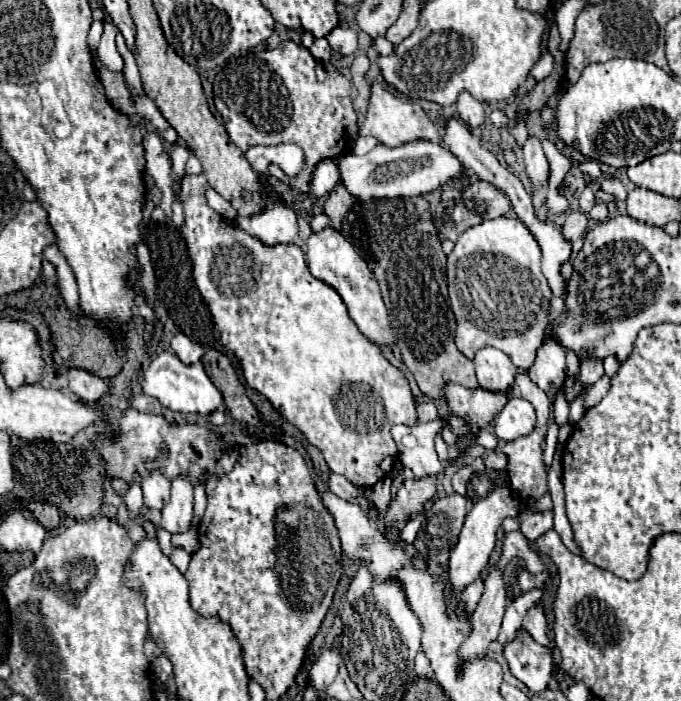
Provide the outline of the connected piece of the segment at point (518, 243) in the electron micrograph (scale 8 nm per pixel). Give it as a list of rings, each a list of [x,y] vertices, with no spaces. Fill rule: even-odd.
[[[494,218],[484,220],[466,232],[462,232],[454,244],[454,250],[448,254],[448,294],[450,306],[454,310],[458,328],[456,328],[456,346],[466,358],[474,358],[478,348],[494,346],[510,356],[514,366],[526,370],[532,366],[536,348],[540,348],[544,340],[544,332],[548,326],[548,308],[552,290],[540,268],[540,246],[534,236],[528,232],[526,224],[518,218]]]

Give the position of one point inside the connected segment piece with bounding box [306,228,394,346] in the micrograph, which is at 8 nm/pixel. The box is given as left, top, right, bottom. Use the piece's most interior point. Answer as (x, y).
(331, 258)

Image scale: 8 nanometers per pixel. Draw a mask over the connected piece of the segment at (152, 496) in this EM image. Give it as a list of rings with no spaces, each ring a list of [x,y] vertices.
[[[152,470],[142,482],[142,490],[144,490],[144,504],[148,508],[162,510],[162,506],[168,502],[170,496],[170,480],[160,470]]]

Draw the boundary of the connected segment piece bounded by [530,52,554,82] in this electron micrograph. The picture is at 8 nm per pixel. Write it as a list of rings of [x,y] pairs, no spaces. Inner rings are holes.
[[[544,52],[542,56],[540,56],[540,60],[536,62],[536,66],[532,68],[532,72],[530,72],[530,76],[536,80],[536,82],[540,82],[540,80],[544,80],[550,72],[552,72],[552,62],[554,62],[554,58],[552,58],[552,54],[550,52]]]

